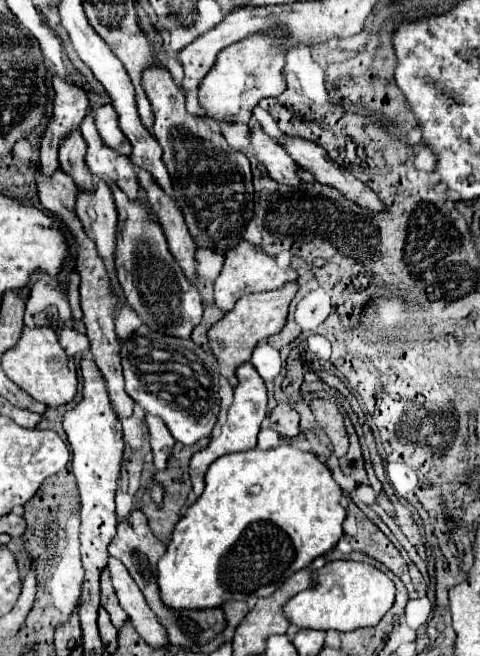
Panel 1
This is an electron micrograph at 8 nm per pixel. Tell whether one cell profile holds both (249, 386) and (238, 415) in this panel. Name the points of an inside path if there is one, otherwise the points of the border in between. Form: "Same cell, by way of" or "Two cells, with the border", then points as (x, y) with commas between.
Same cell, by way of (240, 404)

